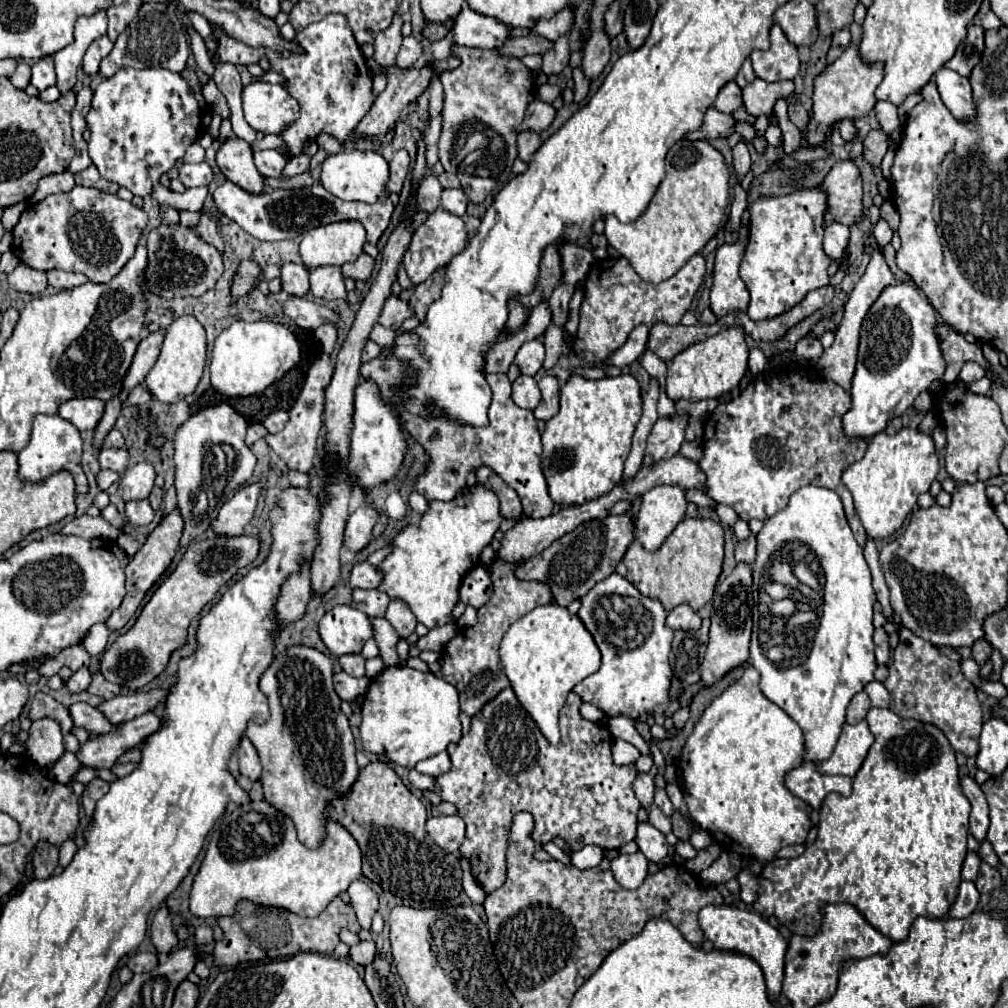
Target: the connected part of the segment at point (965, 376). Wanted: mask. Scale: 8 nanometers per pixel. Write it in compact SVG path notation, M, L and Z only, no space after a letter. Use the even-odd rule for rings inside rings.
M965 363L963 367L961 367L961 381L963 383L973 383L973 381L979 381L981 377L985 377L985 371L983 371L983 367L981 365L977 365L977 363Z

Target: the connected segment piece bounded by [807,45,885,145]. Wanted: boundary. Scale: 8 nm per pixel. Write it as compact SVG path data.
M849 45L845 53L829 65L817 79L815 79L815 93L813 93L813 119L807 129L807 143L819 145L825 141L825 131L829 125L841 119L859 119L873 111L877 97L875 89L883 79L883 63L867 63L861 55L857 45Z

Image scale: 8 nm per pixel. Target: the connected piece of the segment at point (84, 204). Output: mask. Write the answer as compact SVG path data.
M75 187L69 193L49 195L29 205L13 227L13 253L39 271L63 269L87 275L93 283L107 283L133 257L147 213L131 201L101 193L89 187Z

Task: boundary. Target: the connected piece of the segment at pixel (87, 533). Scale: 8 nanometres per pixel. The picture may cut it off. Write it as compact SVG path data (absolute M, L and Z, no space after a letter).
M75 517L71 523L67 523L61 529L63 535L77 535L83 539L95 539L95 537L103 537L103 539L111 539L115 541L121 535L121 529L113 527L111 523L105 523L105 519L101 517Z

